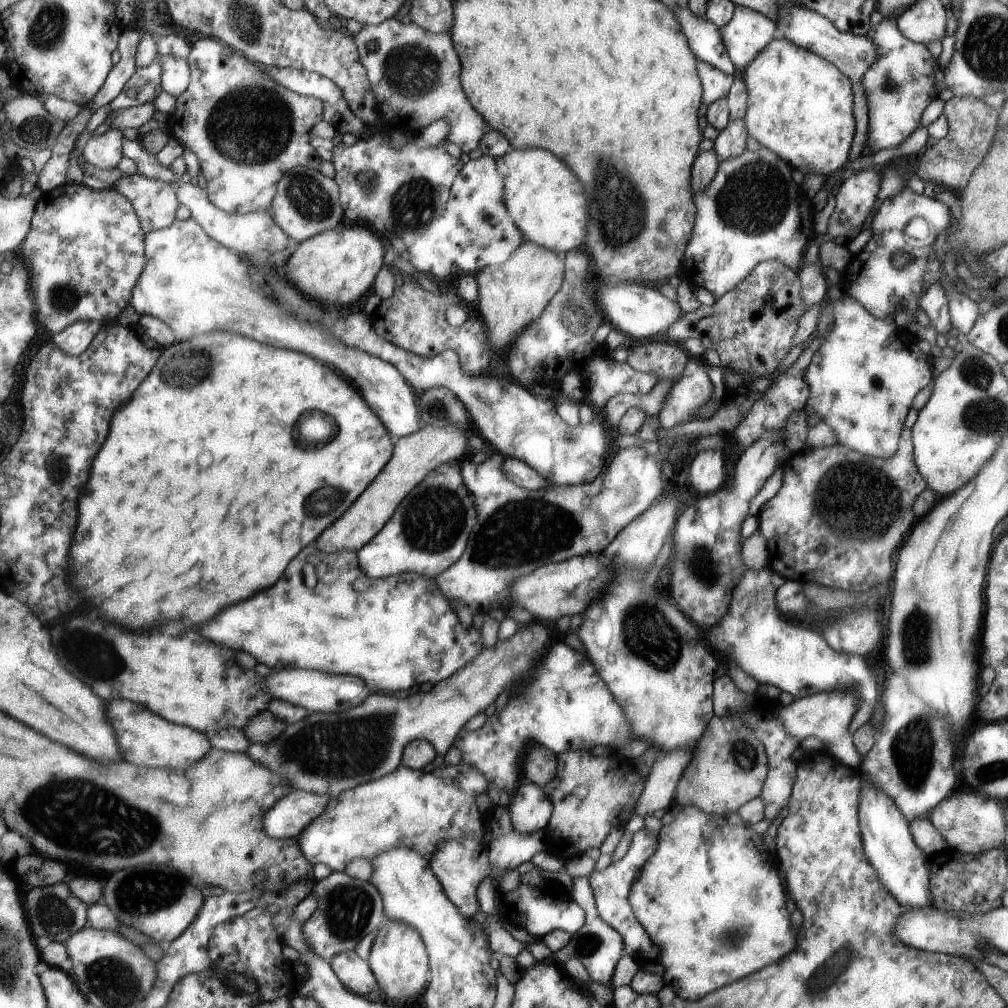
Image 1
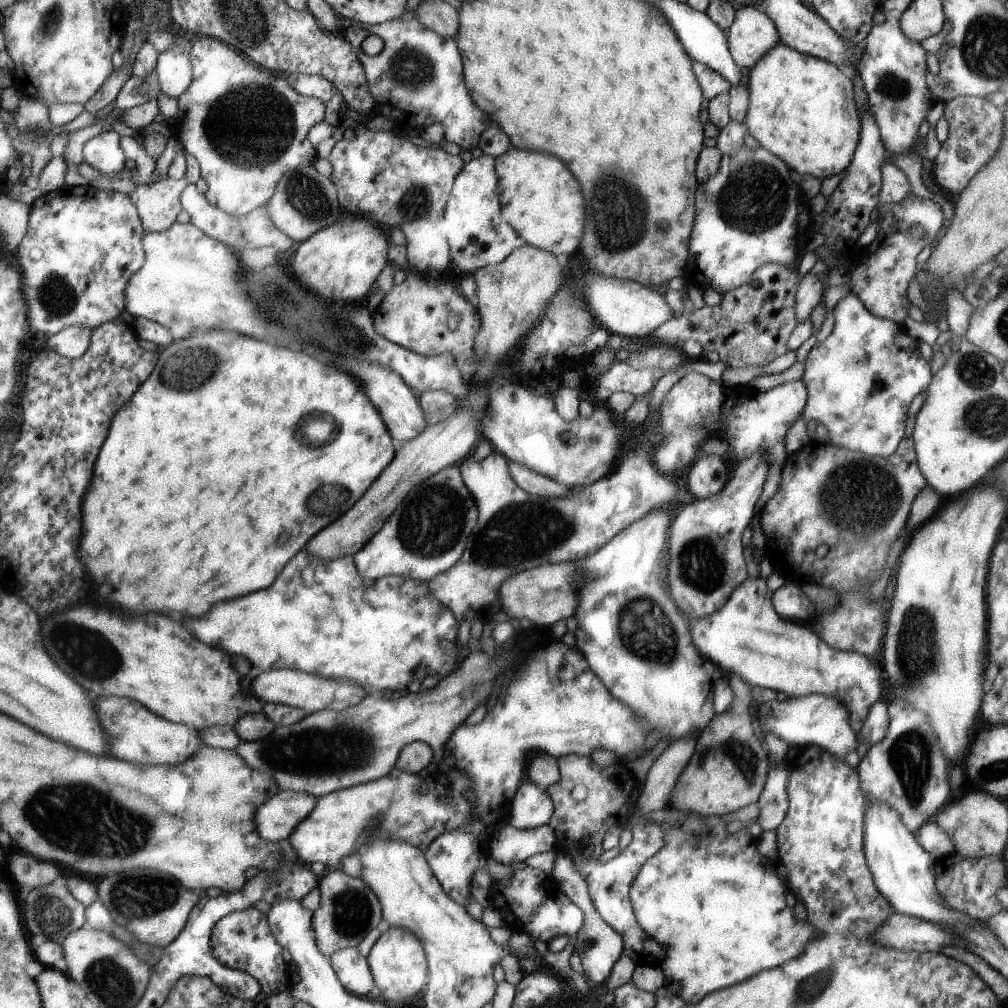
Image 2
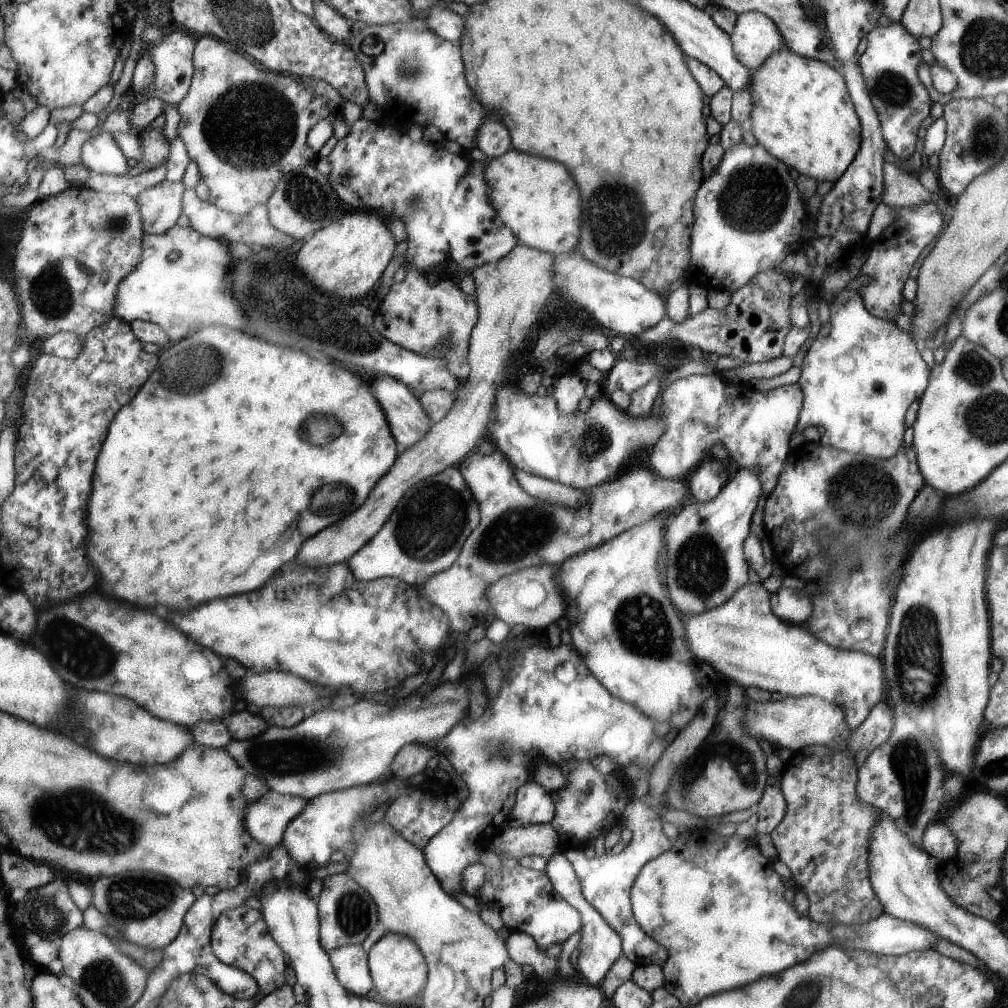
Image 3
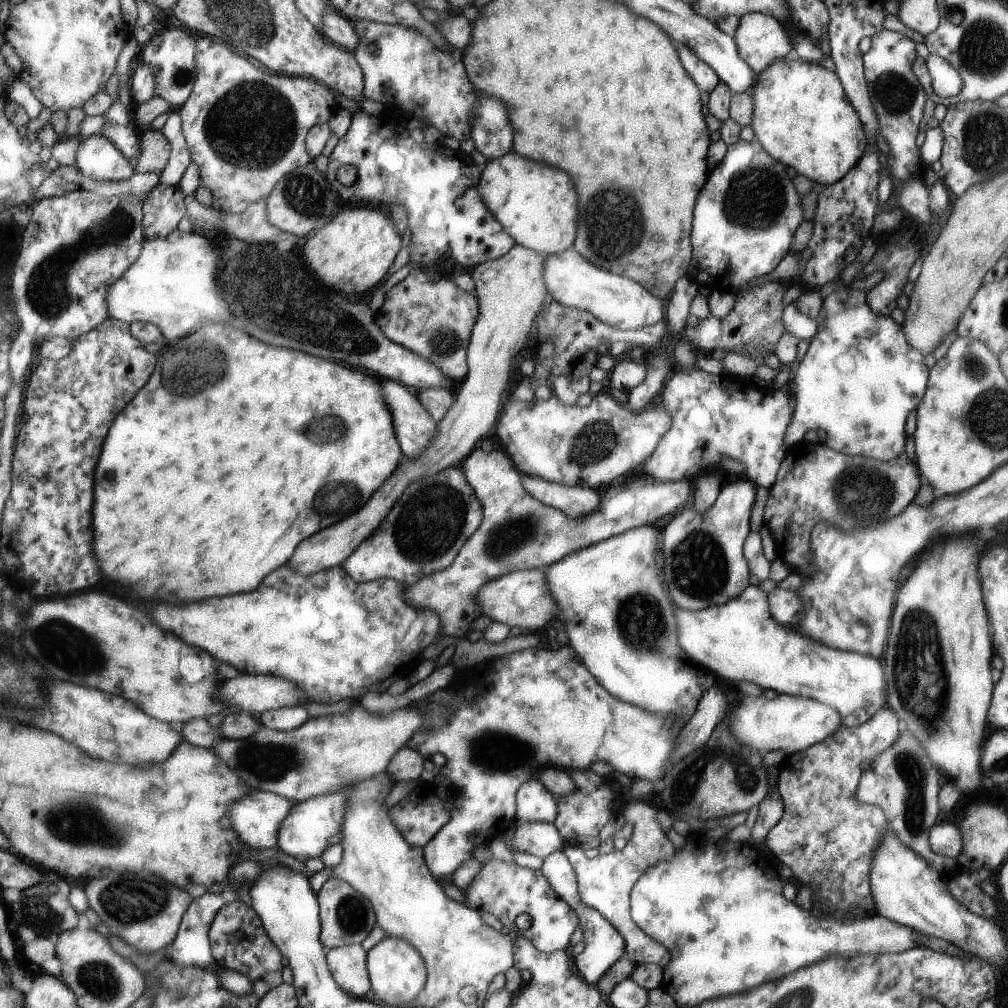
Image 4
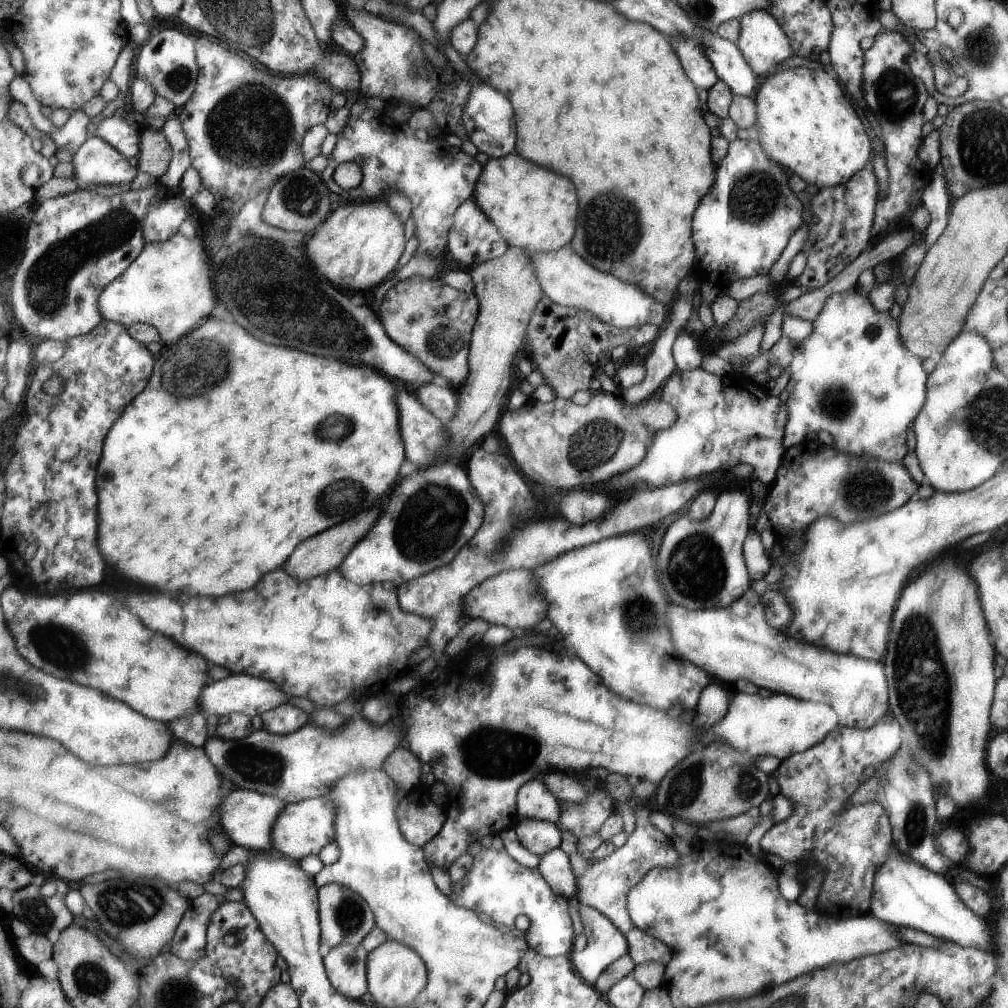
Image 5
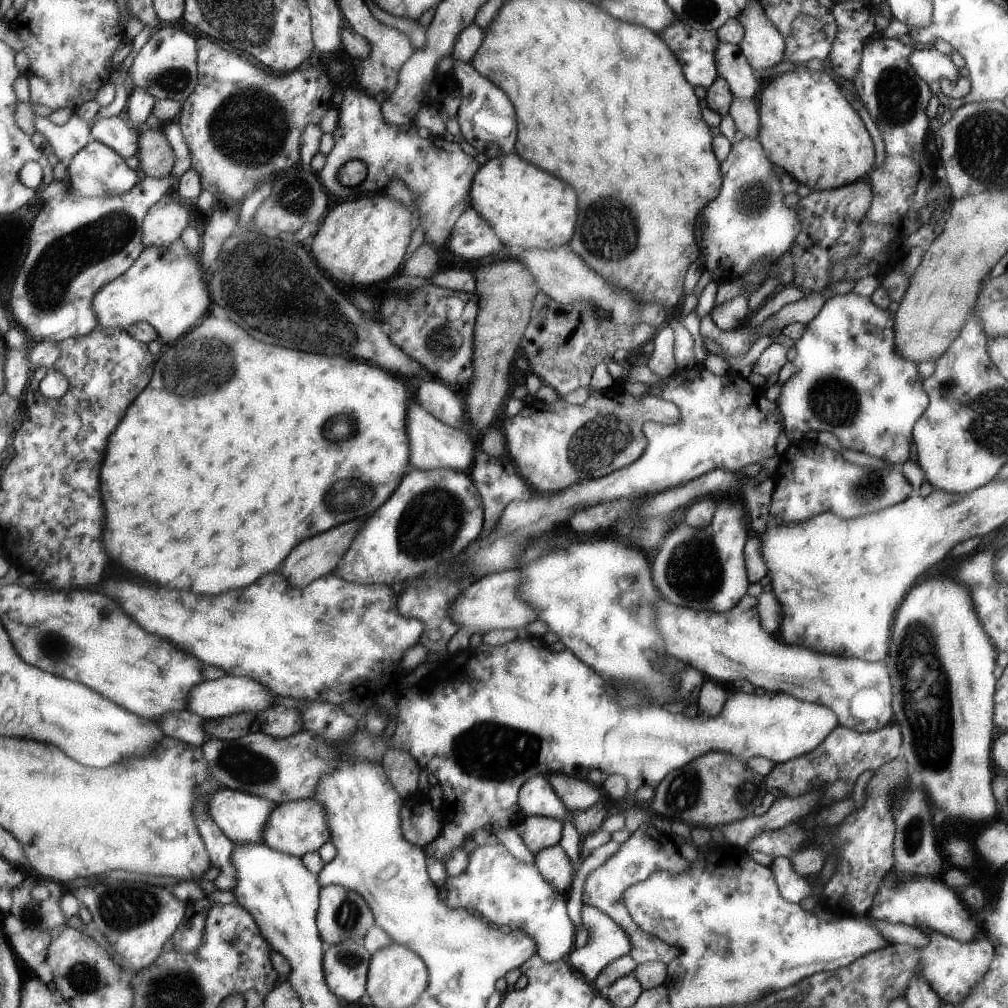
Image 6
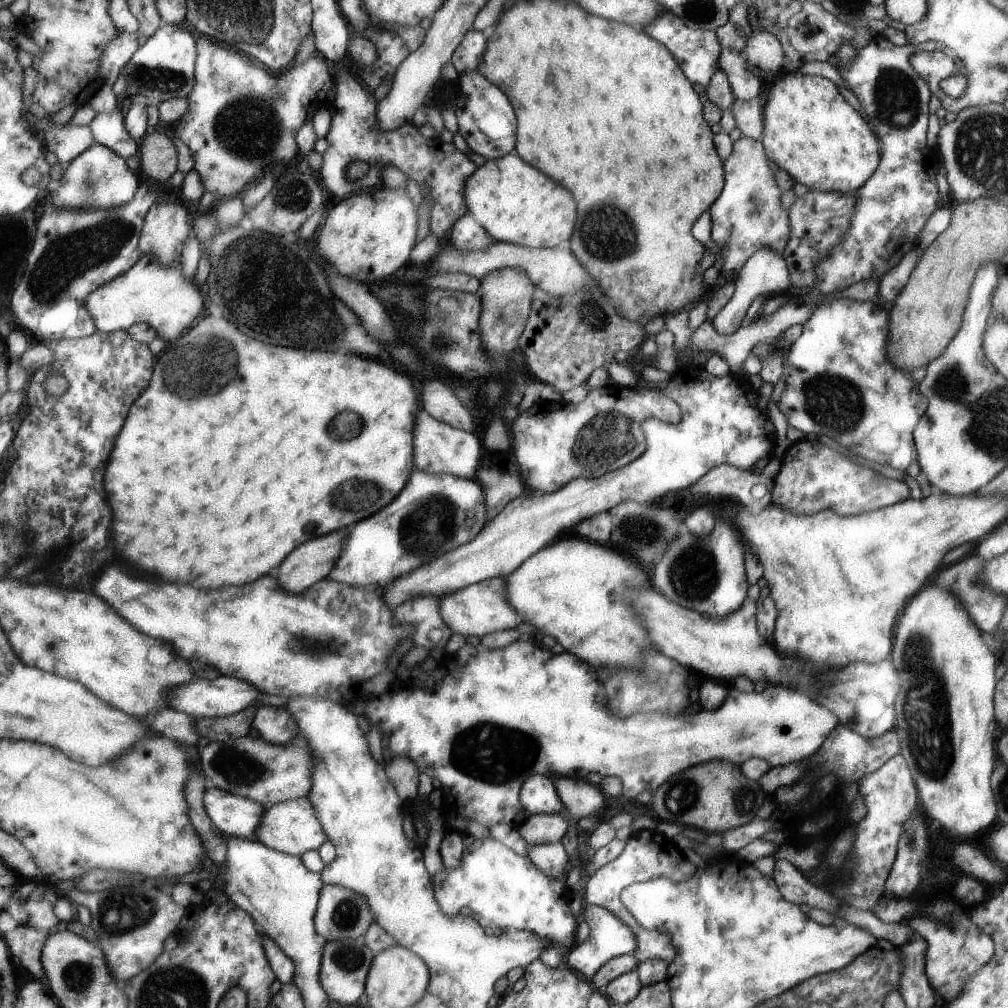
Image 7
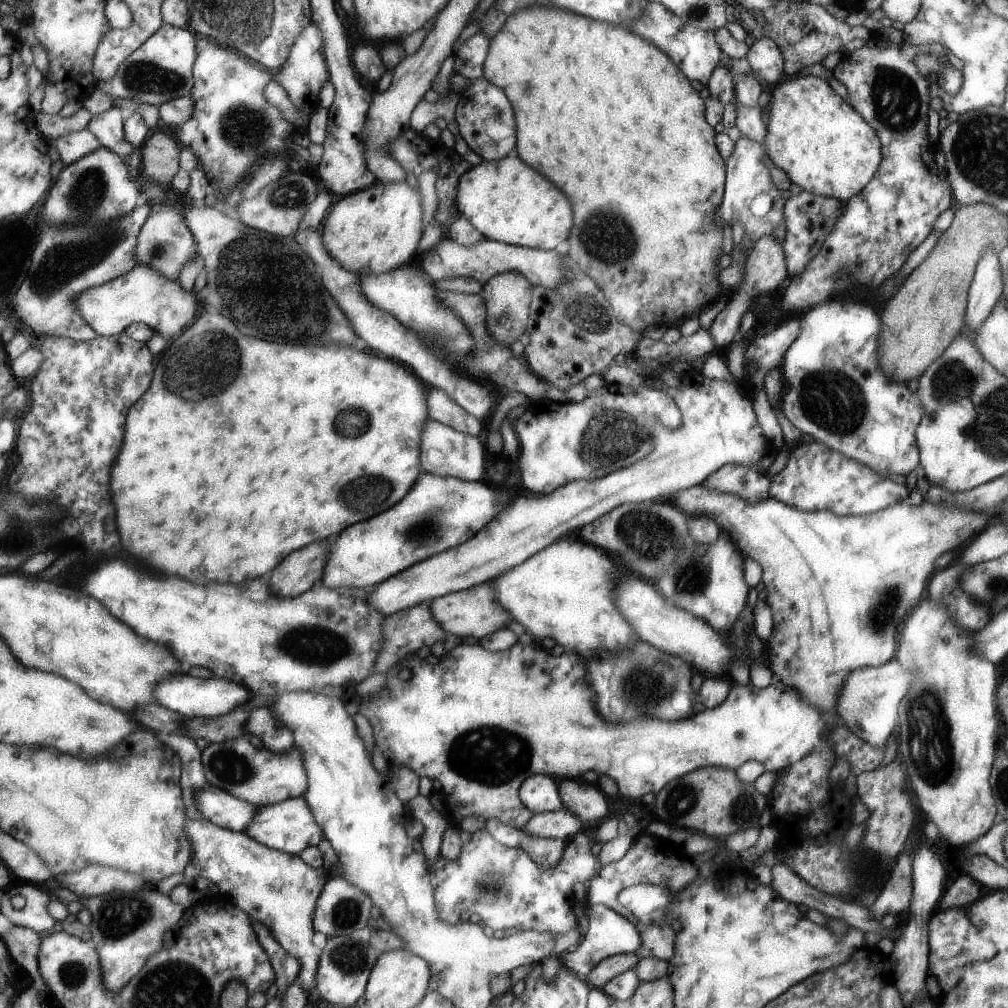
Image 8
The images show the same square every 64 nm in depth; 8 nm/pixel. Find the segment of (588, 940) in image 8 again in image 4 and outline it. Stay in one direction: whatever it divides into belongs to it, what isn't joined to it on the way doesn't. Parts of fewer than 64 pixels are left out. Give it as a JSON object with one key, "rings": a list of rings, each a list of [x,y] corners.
{"rings":[[[564,850],[554,851],[552,854],[543,858],[543,866],[541,871],[545,873],[548,884],[559,897],[562,897],[580,917],[580,925],[583,930],[583,941],[585,944],[582,953],[575,956],[574,964],[576,970],[582,975],[588,984],[597,984],[602,975],[625,954],[625,938],[614,928],[614,925],[602,916],[598,909],[592,908],[581,900],[579,888],[576,883],[576,873],[572,864],[568,861]]]}

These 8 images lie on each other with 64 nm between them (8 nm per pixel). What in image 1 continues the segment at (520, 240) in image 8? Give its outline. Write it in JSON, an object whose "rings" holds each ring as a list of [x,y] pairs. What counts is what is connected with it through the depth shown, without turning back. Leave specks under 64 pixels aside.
{"rings":[[[540,148],[513,149],[496,158],[496,162],[498,173],[504,178],[505,205],[517,228],[524,234],[524,241],[563,254],[585,243],[588,200],[582,182],[560,158]]]}

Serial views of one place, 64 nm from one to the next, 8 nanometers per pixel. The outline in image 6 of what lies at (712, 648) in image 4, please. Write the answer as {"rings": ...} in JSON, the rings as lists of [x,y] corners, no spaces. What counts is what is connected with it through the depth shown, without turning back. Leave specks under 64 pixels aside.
{"rings":[[[748,594],[736,607],[719,613],[695,611],[660,598],[657,602],[657,627],[661,635],[665,637],[667,656],[684,662],[687,668],[698,669],[711,680],[736,682],[738,678],[740,680],[744,678],[755,687],[766,688],[766,691],[790,693],[805,701],[829,705],[840,717],[840,724],[856,732],[876,731],[877,728],[890,723],[893,682],[890,668],[884,668],[885,661],[868,662],[854,657],[826,656],[802,646],[788,646],[762,628],[756,606],[758,606],[758,599]]]}

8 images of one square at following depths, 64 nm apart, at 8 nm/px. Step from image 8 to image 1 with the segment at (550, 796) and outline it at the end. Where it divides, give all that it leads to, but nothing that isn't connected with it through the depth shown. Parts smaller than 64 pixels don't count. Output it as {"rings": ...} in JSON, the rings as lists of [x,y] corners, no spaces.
{"rings":[[[526,780],[518,792],[512,794],[507,807],[512,828],[523,834],[542,831],[553,817],[553,800],[545,790]]]}

